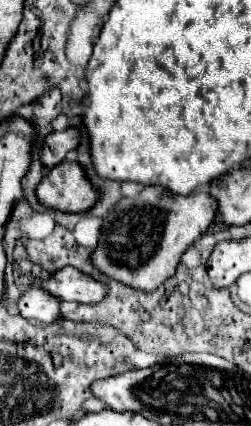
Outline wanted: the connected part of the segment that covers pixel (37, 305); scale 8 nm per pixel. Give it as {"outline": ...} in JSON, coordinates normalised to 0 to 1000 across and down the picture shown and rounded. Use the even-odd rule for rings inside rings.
{"outline":[[[116,676],[108,685],[84,690],[68,718],[84,742],[100,746],[147,746],[179,761],[203,761],[235,746],[235,709],[227,700],[195,695],[195,685],[179,685],[171,676]]]}

